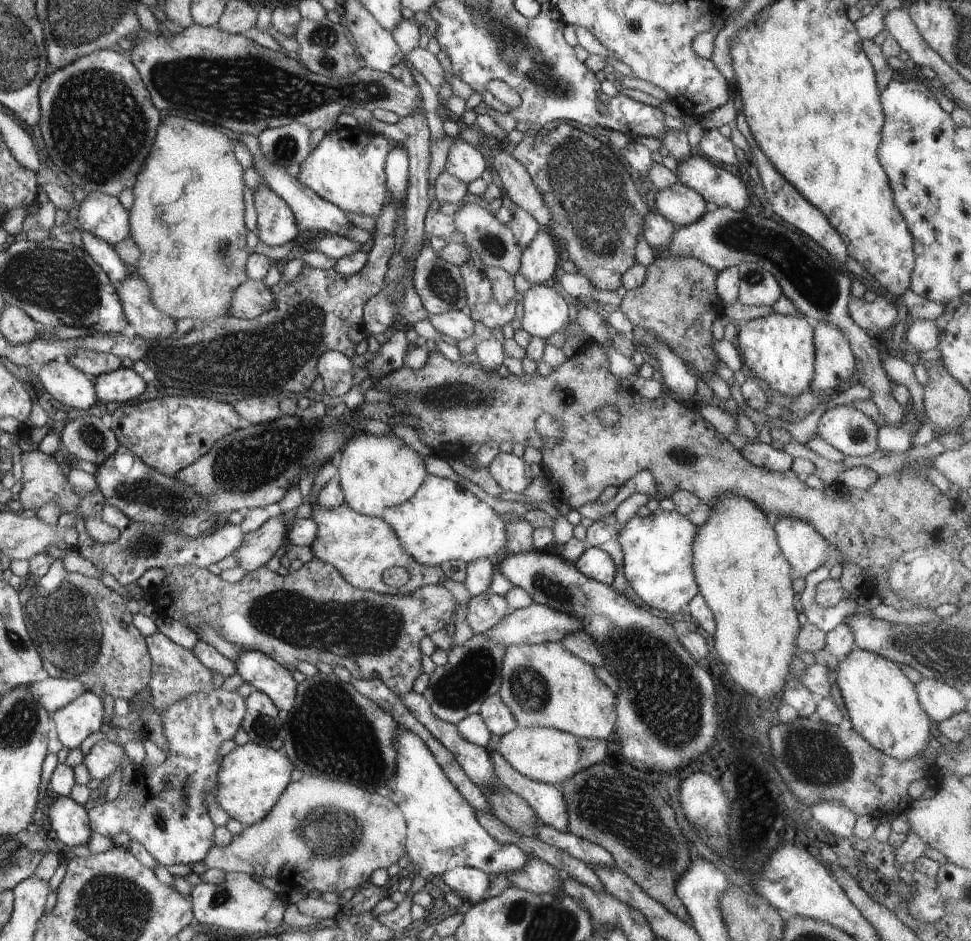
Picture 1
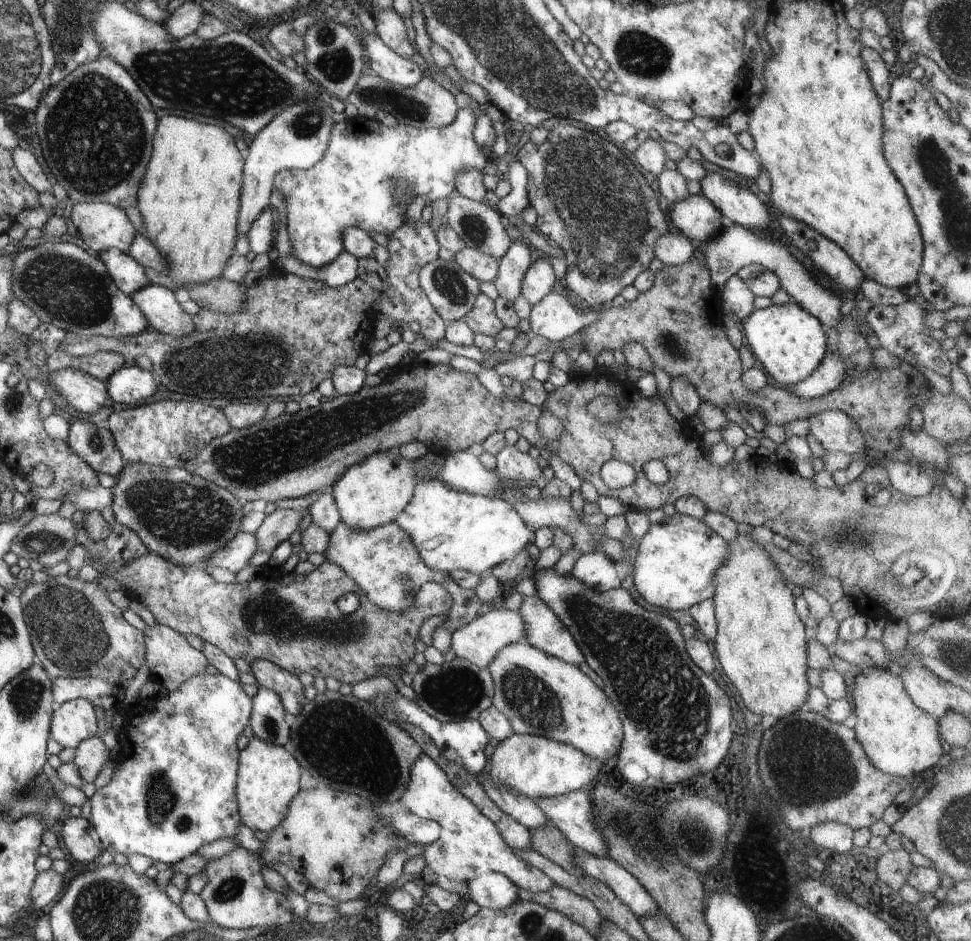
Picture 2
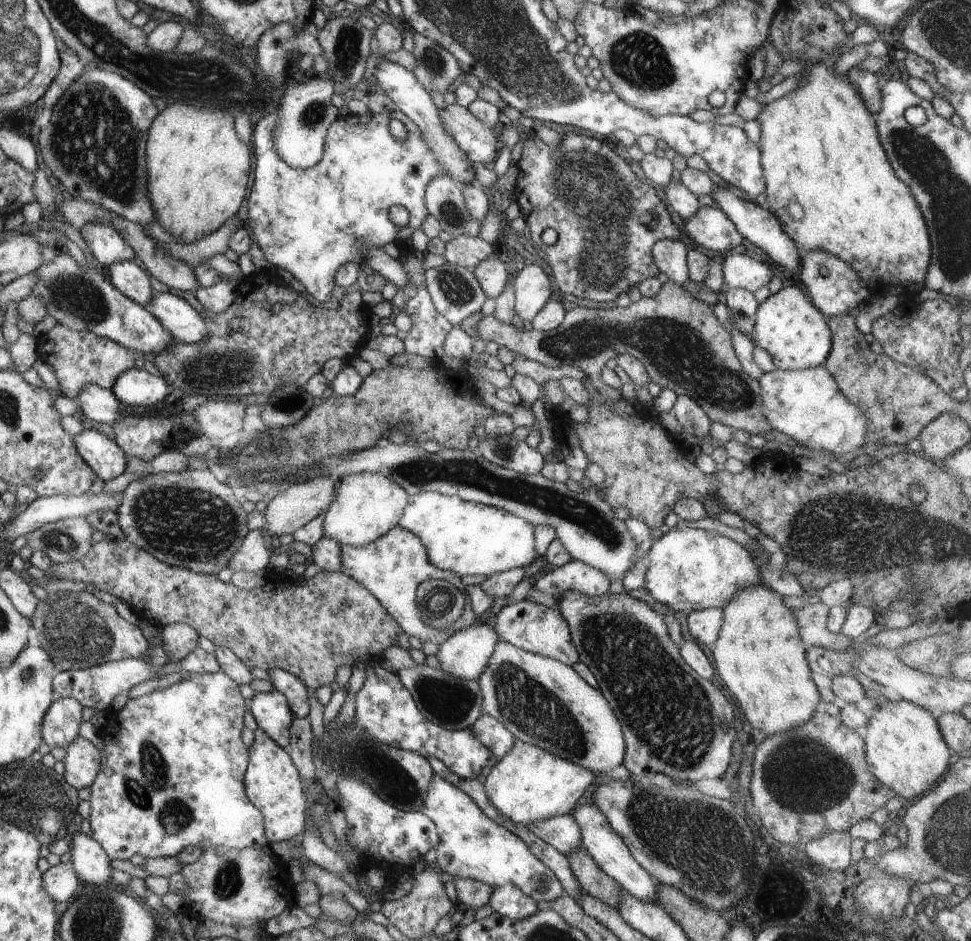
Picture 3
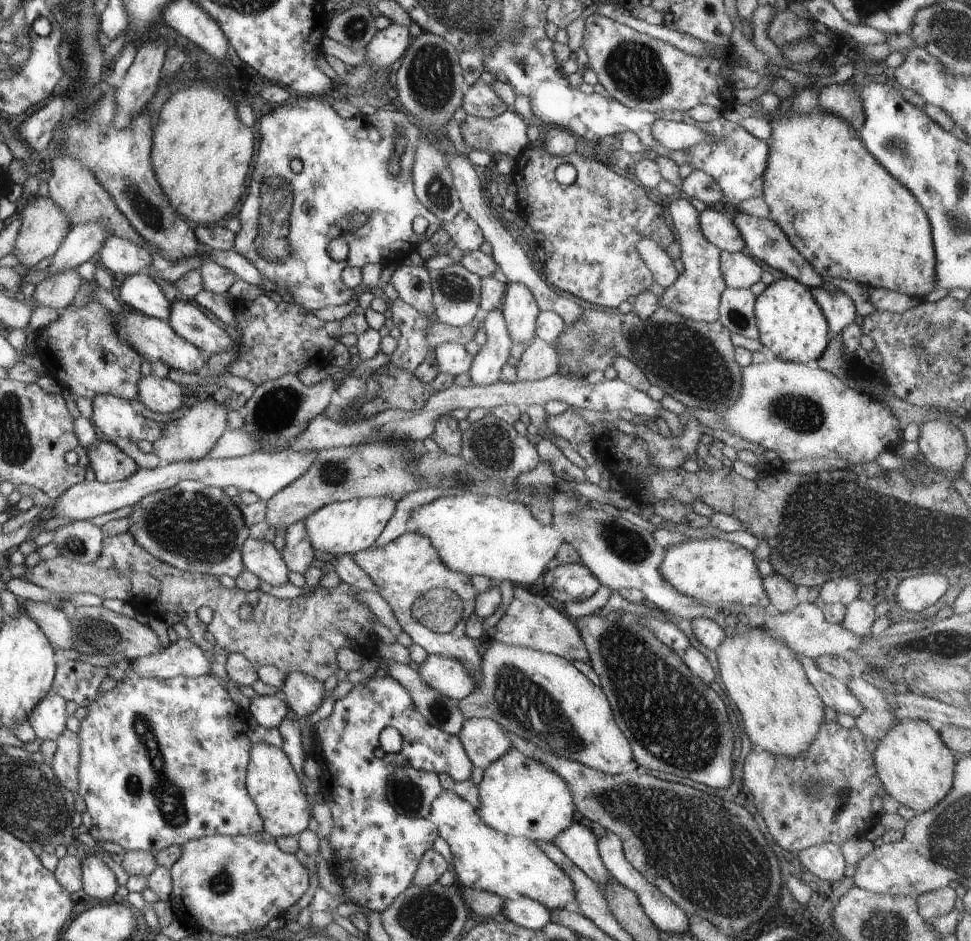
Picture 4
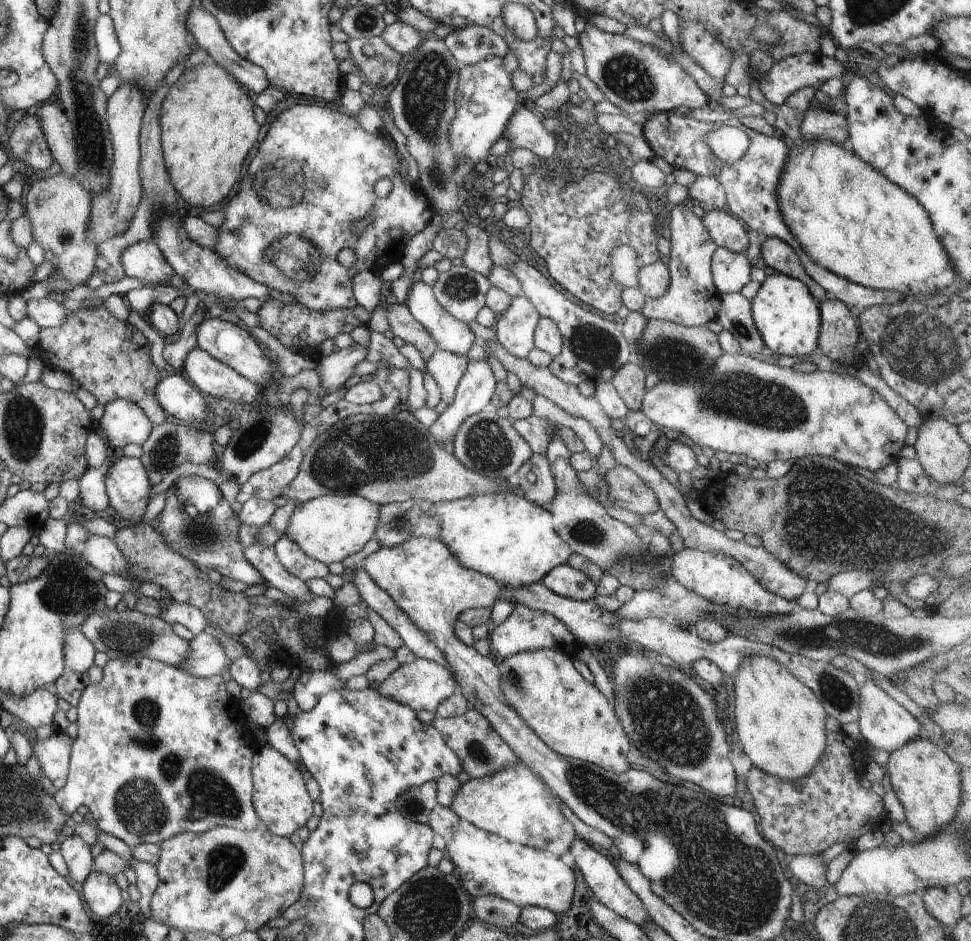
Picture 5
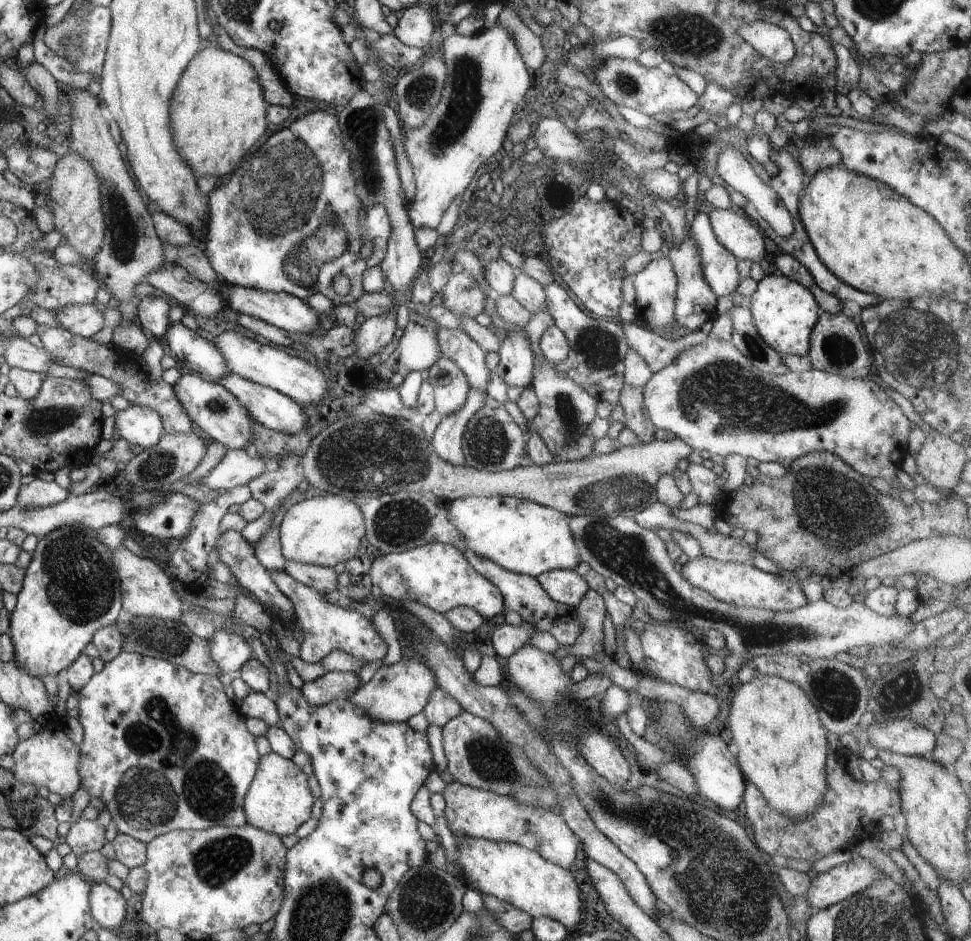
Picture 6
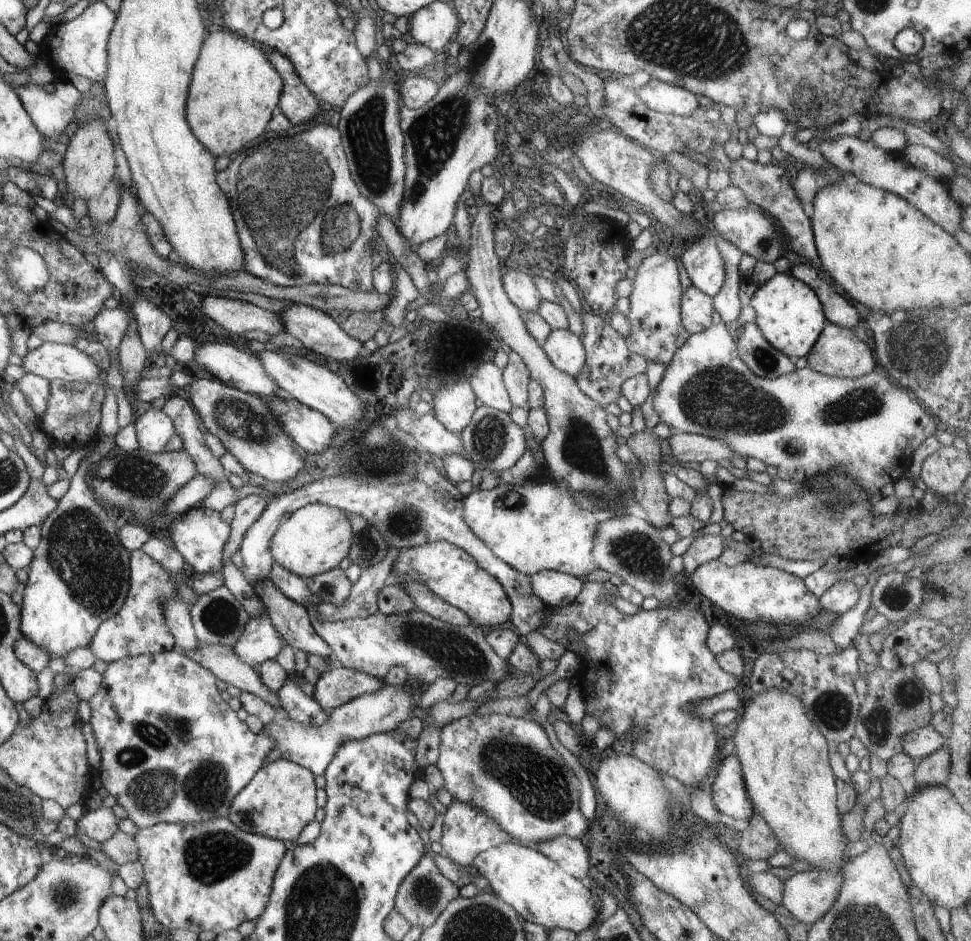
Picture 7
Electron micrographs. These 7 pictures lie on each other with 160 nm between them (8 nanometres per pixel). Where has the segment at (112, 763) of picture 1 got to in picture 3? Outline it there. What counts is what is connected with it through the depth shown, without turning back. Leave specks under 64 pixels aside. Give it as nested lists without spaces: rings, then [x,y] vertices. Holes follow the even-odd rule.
[[[76,738],[65,750],[66,755],[62,758],[65,782],[77,791],[90,787],[99,775],[98,748],[90,740]]]

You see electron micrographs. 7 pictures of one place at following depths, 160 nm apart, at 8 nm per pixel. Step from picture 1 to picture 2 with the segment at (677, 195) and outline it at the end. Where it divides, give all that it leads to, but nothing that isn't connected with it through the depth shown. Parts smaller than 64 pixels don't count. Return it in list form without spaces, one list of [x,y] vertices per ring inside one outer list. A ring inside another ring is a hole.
[[[690,195],[670,205],[670,222],[691,242],[706,242],[733,224],[704,196]]]

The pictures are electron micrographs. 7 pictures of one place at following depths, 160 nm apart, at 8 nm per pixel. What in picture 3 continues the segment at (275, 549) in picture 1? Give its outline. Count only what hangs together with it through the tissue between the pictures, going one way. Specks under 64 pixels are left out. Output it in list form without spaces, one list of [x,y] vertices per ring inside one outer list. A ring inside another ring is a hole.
[[[322,474],[316,478],[306,478],[306,482],[294,482],[281,490],[278,496],[270,500],[266,511],[263,512],[266,520],[266,535],[280,538],[282,534],[292,534],[294,530],[302,528],[304,524],[325,512],[336,500],[338,481]]]

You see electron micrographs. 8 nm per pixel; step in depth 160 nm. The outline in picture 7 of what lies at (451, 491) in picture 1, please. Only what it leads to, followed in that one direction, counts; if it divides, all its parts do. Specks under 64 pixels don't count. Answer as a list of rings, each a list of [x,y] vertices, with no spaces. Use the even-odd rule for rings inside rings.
[[[526,480],[520,486],[500,484],[493,490],[475,490],[464,497],[463,517],[468,528],[492,550],[496,558],[511,565],[514,570],[528,577],[542,571],[560,571],[582,578],[591,570],[599,568],[593,559],[593,546],[600,514],[592,514],[577,504],[568,492],[556,488],[553,481],[533,483]]]

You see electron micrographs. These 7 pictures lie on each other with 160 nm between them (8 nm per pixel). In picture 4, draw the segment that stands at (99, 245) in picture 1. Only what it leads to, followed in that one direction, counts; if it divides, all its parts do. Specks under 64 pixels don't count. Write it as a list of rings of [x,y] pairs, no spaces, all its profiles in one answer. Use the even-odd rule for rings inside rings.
[[[146,272],[128,275],[118,292],[124,304],[132,306],[136,311],[164,320],[169,317],[171,302]]]

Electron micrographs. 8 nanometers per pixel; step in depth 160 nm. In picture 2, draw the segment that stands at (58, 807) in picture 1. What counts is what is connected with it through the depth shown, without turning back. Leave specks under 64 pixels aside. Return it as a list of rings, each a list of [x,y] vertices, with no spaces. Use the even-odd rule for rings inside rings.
[[[82,816],[70,817],[62,824],[62,840],[70,856],[84,865],[93,866],[103,844],[95,826]]]

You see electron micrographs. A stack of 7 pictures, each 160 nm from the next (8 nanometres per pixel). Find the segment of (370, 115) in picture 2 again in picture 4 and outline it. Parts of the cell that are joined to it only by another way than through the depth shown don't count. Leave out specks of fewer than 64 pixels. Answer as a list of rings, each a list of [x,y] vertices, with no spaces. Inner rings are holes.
[[[512,107],[493,119],[467,114],[460,128],[466,146],[492,154],[500,152],[513,159],[517,159],[532,144],[526,133],[528,124]]]

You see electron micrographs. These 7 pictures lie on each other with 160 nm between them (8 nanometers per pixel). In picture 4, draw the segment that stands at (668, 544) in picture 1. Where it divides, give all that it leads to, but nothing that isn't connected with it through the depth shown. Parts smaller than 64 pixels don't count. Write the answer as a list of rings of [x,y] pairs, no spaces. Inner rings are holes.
[[[718,537],[688,539],[670,545],[659,571],[669,585],[694,601],[709,605],[741,604],[768,608],[768,596],[762,585],[762,576],[752,552],[740,545]]]

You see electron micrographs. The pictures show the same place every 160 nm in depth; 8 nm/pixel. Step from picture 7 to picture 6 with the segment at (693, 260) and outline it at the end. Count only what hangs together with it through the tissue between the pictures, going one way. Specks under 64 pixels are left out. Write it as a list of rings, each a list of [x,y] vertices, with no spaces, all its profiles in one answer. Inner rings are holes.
[[[696,210],[691,219],[690,234],[700,252],[704,280],[717,298],[731,295],[742,282],[736,269],[737,259],[716,241],[708,215]]]

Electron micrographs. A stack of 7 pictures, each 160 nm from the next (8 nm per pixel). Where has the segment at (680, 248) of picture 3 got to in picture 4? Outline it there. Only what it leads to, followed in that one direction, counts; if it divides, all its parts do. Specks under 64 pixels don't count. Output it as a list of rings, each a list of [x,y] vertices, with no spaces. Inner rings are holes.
[[[644,239],[637,245],[642,260],[653,272],[655,281],[668,288],[680,276],[674,267],[674,260],[666,253],[666,249],[652,239]]]

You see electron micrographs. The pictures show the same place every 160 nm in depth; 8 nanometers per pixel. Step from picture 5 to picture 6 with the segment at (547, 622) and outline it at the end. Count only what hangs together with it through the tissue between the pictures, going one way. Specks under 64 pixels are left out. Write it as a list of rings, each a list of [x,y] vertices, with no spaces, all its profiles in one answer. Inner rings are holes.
[[[523,623],[520,626],[501,624],[492,632],[492,647],[498,656],[510,658],[514,652],[529,645],[528,640],[533,632],[535,631],[530,624]]]

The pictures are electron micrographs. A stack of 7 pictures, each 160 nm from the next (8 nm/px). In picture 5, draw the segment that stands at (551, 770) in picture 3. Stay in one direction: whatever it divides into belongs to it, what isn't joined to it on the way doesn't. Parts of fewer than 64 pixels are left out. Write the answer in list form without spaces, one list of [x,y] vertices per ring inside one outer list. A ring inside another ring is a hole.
[[[516,763],[498,772],[468,780],[456,793],[450,808],[460,818],[466,819],[487,833],[501,836],[524,846],[545,850],[561,857],[564,853],[569,852],[570,845],[576,840],[577,834],[572,823],[566,820],[560,808],[560,802],[561,800],[553,790],[545,785],[543,780],[533,773],[531,768],[528,768],[524,763]]]

